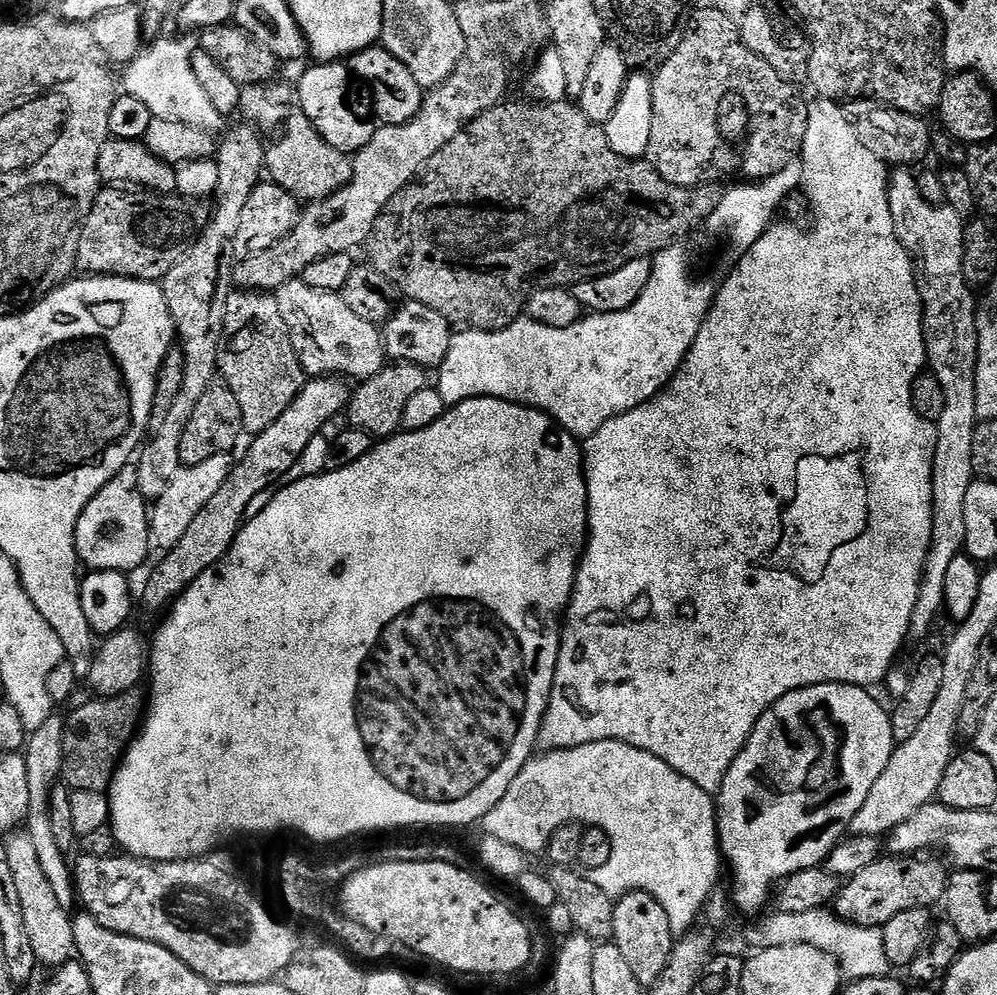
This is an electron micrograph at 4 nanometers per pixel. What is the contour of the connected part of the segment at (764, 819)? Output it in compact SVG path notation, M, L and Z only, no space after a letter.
M815 684L814 686L806 686L805 688L799 688L794 690L790 694L786 694L782 698L778 698L778 702L774 702L769 708L764 711L762 718L758 718L758 722L754 726L754 730L750 734L750 738L746 742L746 746L738 754L738 758L734 758L734 762L730 766L730 770L726 774L726 778L722 782L718 795L715 797L716 802L716 829L720 835L720 850L723 859L733 868L732 876L736 879L736 900L734 896L734 904L741 908L744 912L756 912L764 903L769 903L770 893L775 889L776 885L779 884L782 878L786 878L790 874L798 874L798 870L806 870L807 868L819 868L827 861L828 855L836 849L836 845L841 840L845 839L849 835L848 827L850 822L854 818L854 814L858 814L858 810L862 810L862 802L866 802L866 798L870 794L870 790L874 790L874 782L878 782L878 777L882 775L882 770L886 770L886 762L890 762L892 757L892 749L894 747L894 741L892 738L892 718L889 709L883 708L874 697L871 696L867 687L858 684Z

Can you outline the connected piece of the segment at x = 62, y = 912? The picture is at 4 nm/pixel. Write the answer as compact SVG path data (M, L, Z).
M17 830L6 840L11 873L14 883L18 886L19 901L22 902L23 921L26 922L27 937L34 946L34 954L41 965L53 964L59 966L73 959L76 951L73 917L69 909L63 908L50 886L49 879L38 862L37 851L34 850L30 834L26 830Z

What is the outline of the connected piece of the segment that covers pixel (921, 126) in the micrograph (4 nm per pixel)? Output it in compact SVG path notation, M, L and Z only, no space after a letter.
M850 100L843 105L850 126L854 126L854 134L858 134L858 142L874 154L881 162L889 166L915 166L924 159L929 159L932 150L933 129L928 128L928 120L906 114L897 108L889 108L887 104L879 104L877 100Z

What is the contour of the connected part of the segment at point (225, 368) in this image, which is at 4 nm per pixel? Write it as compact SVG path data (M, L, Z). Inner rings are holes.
M247 290L229 291L228 301L224 304L224 329L220 339L218 372L222 383L230 386L230 390L234 390L234 398L238 398L238 410L242 410L244 432L248 434L266 430L266 426L274 426L274 422L278 422L290 402L298 398L306 383L306 373L290 342L286 322L282 322L282 310L278 310L275 295Z

